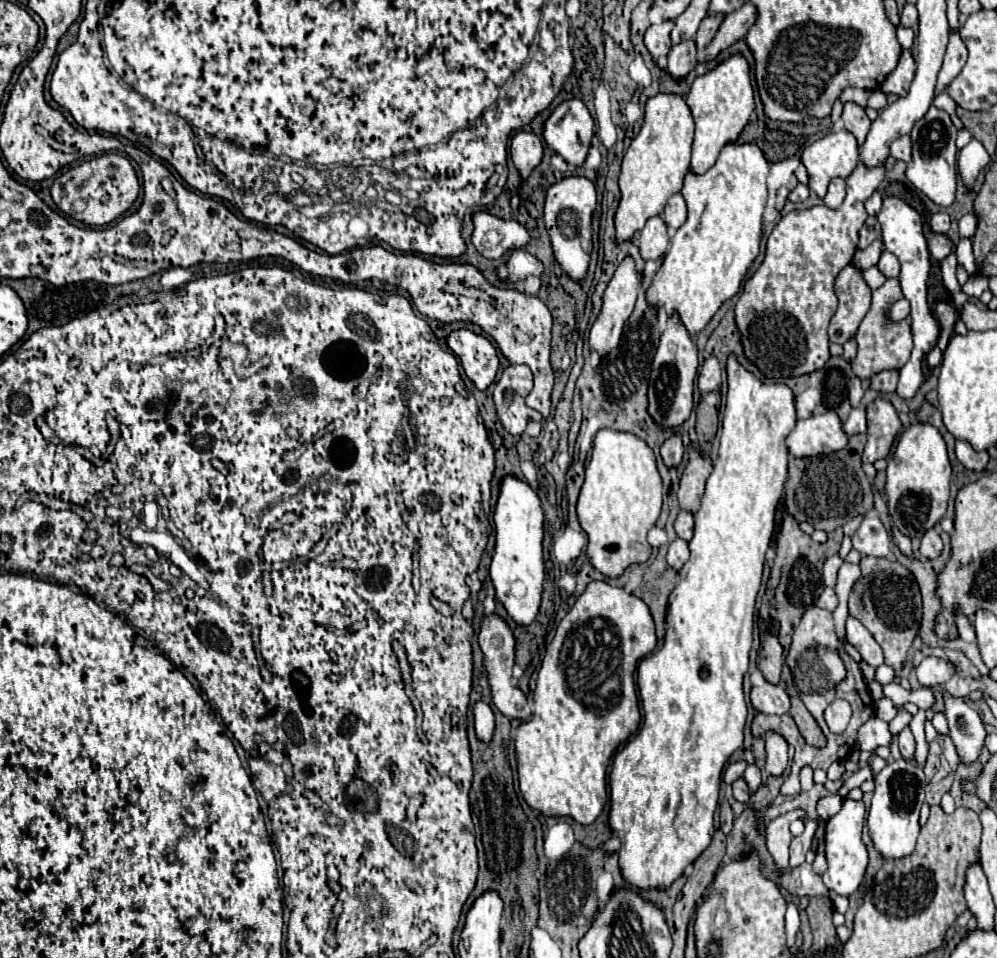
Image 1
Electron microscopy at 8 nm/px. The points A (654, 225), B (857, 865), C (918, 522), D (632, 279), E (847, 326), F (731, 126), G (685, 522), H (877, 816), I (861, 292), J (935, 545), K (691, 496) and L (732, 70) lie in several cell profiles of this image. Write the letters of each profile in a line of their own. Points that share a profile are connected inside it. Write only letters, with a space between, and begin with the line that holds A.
A
B
C
D
E I
F L
G
H
J
K

